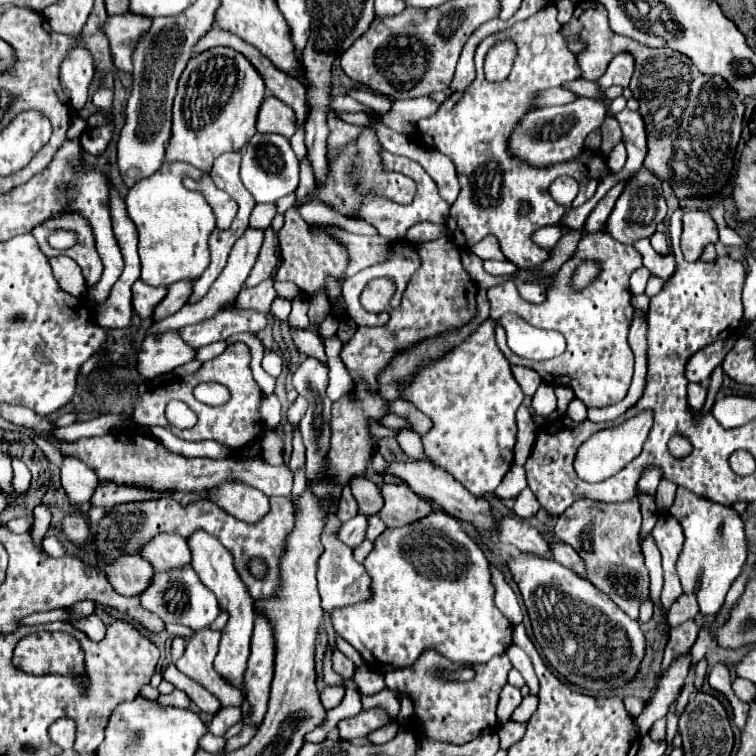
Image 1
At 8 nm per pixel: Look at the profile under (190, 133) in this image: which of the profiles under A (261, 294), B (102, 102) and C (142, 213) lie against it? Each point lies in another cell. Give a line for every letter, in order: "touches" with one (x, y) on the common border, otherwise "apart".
A: apart
B: apart
C: touches (207, 201)

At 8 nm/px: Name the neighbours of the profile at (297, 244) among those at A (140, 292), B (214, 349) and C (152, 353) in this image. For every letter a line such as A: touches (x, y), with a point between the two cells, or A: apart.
A: apart
B: apart
C: apart

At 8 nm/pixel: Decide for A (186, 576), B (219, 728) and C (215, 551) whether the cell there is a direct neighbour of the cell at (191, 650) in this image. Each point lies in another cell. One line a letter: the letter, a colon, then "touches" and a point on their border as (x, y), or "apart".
A: touches (200, 629)
B: touches (231, 706)
C: touches (220, 674)

